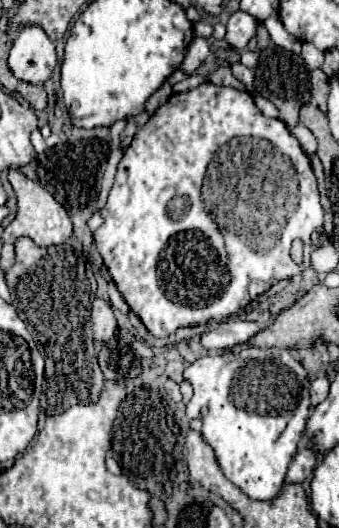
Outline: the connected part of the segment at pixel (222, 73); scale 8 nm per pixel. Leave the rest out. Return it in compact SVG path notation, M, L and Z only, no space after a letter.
M220 66L218 70L214 70L214 72L208 76L208 82L212 82L212 84L222 84L224 87L238 88L238 90L246 90L246 86L232 76L232 72L230 72L228 66Z

